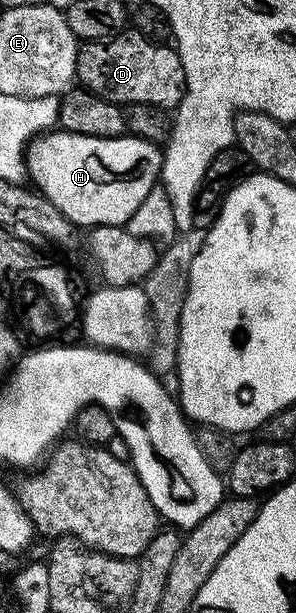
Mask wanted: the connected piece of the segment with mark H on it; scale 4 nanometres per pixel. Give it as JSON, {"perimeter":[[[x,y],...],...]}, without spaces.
{"perimeter":[[[58,128],[53,132],[47,132],[34,139],[30,143],[26,151],[26,172],[29,181],[34,181],[33,185],[40,191],[42,197],[50,201],[68,221],[74,223],[75,227],[93,228],[96,226],[120,226],[125,227],[126,221],[132,216],[132,212],[136,212],[136,208],[140,208],[140,204],[144,200],[144,196],[148,196],[148,192],[156,189],[160,182],[160,175],[162,172],[162,159],[164,157],[163,151],[160,152],[159,147],[155,143],[144,140],[143,138],[135,138],[133,136],[123,136],[120,138],[97,138],[96,136],[80,136],[73,134],[67,130]]]}

